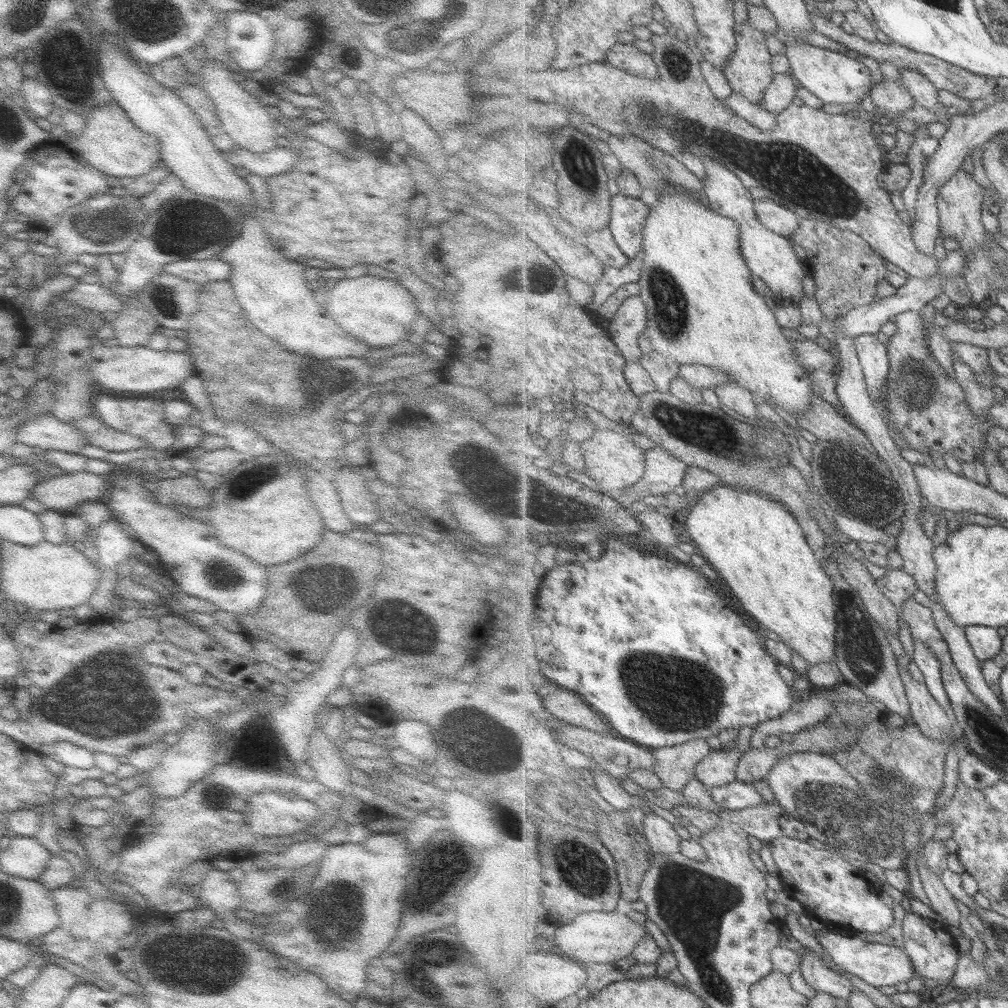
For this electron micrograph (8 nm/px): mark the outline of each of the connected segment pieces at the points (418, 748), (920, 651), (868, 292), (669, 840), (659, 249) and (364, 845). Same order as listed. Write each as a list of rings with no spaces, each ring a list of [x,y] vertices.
[[[410,719],[399,720],[396,724],[392,734],[395,734],[397,744],[401,744],[405,750],[411,750],[413,756],[421,758],[423,762],[433,762],[437,748],[429,726]]]
[[[913,637],[913,642],[915,643],[913,660],[924,676],[924,683],[928,686],[929,692],[932,693],[935,701],[937,701],[941,707],[949,707],[949,697],[944,687],[944,680],[942,679],[942,664],[939,660],[935,659],[933,651],[931,651],[925,643],[917,641],[915,637]]]
[[[802,218],[799,229],[789,237],[795,245],[807,252],[807,264],[813,269],[816,289],[814,297],[824,316],[831,320],[842,317],[854,308],[877,300],[879,282],[890,275],[885,258],[871,248],[859,234],[839,230],[824,220]]]
[[[655,813],[646,814],[641,834],[648,841],[650,852],[656,856],[681,853],[682,839],[673,824]]]
[[[680,189],[663,191],[658,193],[657,203],[651,206],[648,222],[645,223],[645,231],[643,231],[643,244],[646,259],[645,266],[642,270],[641,277],[641,298],[648,308],[648,327],[646,335],[652,344],[654,350],[659,354],[674,360],[677,364],[703,364],[710,366],[715,370],[720,370],[728,374],[730,378],[741,387],[745,387],[747,391],[751,392],[756,397],[757,402],[775,402],[784,409],[789,416],[795,418],[796,414],[808,414],[812,410],[812,402],[814,402],[813,380],[807,374],[806,368],[802,365],[800,356],[797,354],[793,343],[784,335],[784,328],[777,320],[774,309],[767,306],[767,302],[763,300],[761,294],[757,294],[755,286],[753,286],[754,274],[747,268],[746,260],[743,260],[743,255],[740,249],[741,227],[737,221],[727,216],[717,214],[713,209],[709,208],[707,204],[703,204],[701,200],[697,200],[689,196],[687,192]]]
[[[371,832],[361,844],[350,843],[347,848],[343,848],[343,844],[337,844],[337,846],[329,846],[327,852],[320,858],[319,869],[317,869],[317,875],[310,884],[308,894],[302,896],[302,898],[290,900],[286,907],[281,912],[276,912],[267,916],[267,922],[261,926],[263,933],[260,933],[256,940],[265,949],[271,952],[276,952],[278,955],[284,956],[286,959],[292,960],[295,964],[304,968],[307,972],[312,972],[315,976],[318,976],[335,992],[339,994],[343,1000],[347,1002],[355,1002],[357,996],[366,994],[372,991],[370,981],[368,980],[367,967],[368,962],[375,957],[380,956],[380,952],[383,952],[385,948],[389,946],[389,943],[393,940],[393,937],[397,934],[400,920],[401,920],[401,904],[403,904],[403,890],[405,890],[405,874],[411,870],[411,864],[413,864],[413,858],[411,854],[407,852],[407,842],[401,838],[405,832],[393,833],[375,833]]]

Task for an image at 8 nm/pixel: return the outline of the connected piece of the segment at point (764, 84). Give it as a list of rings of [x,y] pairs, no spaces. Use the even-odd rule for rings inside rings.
[[[747,22],[739,23],[736,25],[736,54],[732,56],[730,62],[728,62],[724,68],[723,73],[728,80],[729,86],[732,91],[743,96],[747,101],[761,105],[763,101],[763,92],[772,84],[775,72],[772,68],[772,55],[769,54],[767,46],[765,46],[765,40],[767,40],[767,34],[783,34],[783,32],[761,32],[752,27]]]

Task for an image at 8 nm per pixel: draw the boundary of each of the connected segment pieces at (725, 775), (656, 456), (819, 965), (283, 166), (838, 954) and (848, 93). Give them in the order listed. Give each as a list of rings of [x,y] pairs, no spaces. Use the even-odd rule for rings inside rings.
[[[745,742],[739,748],[734,745],[712,751],[696,766],[695,778],[709,788],[725,786],[737,781],[737,765],[743,752],[745,752]]]
[[[659,445],[645,452],[647,467],[644,478],[633,487],[627,488],[626,492],[631,496],[666,495],[682,486],[688,464],[673,457]]]
[[[806,948],[803,955],[800,970],[806,984],[814,988],[818,993],[827,993],[848,1002],[848,998],[856,989],[849,977],[827,968],[825,962],[808,948]]]
[[[287,143],[261,154],[235,147],[233,151],[223,153],[223,158],[235,168],[245,168],[251,170],[249,173],[268,178],[291,170],[297,163],[297,151],[290,150]]]
[[[825,930],[817,940],[835,964],[848,974],[858,976],[874,987],[895,986],[899,982],[909,982],[911,978],[920,978],[916,973],[910,956],[904,949],[880,943],[865,942],[855,935],[839,935]]]
[[[809,43],[785,44],[783,51],[789,57],[791,76],[796,78],[799,88],[807,88],[824,104],[860,106],[865,98],[870,97],[874,88],[871,72],[859,59],[826,48],[817,48]]]

